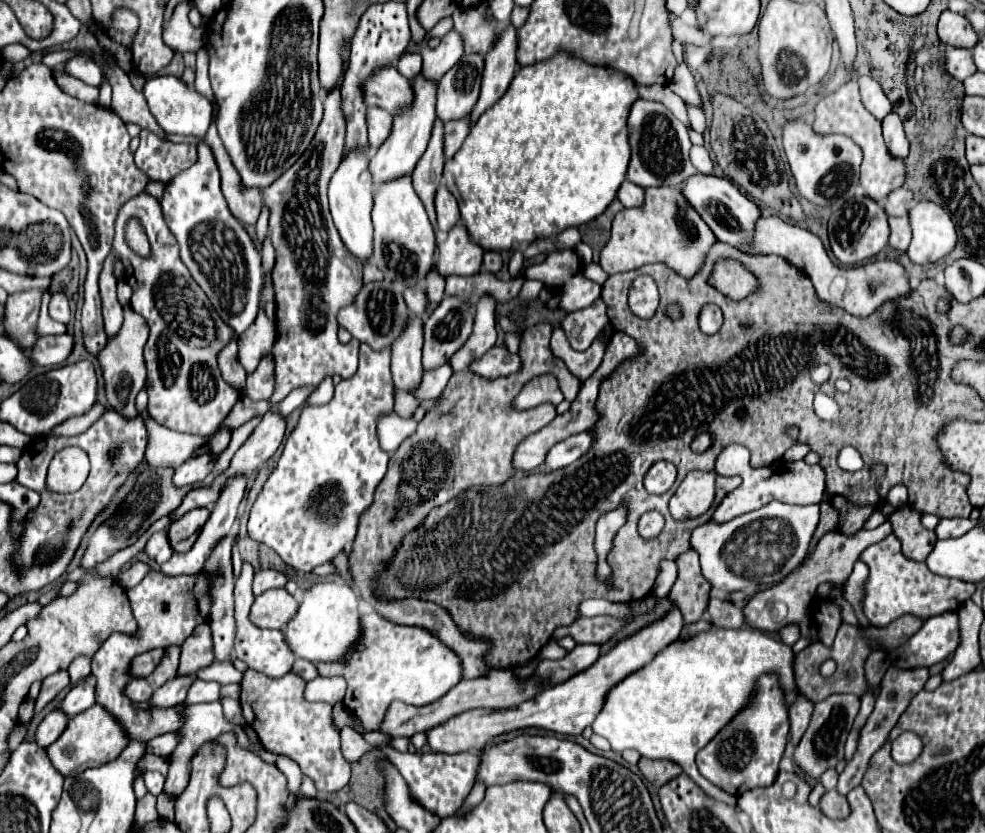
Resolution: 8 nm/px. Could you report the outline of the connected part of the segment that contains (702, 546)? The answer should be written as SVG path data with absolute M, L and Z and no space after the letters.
M769 502L759 510L741 514L731 522L707 522L693 530L691 546L701 560L701 572L713 588L723 592L757 592L779 584L801 560L815 526L819 522L819 506L791 506L783 502Z

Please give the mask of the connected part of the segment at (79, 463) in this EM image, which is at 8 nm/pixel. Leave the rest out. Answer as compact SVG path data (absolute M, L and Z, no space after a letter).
M63 448L53 456L47 470L47 490L55 494L75 492L87 480L89 471L89 458L81 448Z

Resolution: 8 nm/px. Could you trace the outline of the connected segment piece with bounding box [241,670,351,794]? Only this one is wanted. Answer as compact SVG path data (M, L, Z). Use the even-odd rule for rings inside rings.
M245 670L243 682L241 682L243 714L245 714L247 724L257 732L257 736L259 736L265 750L271 750L273 754L283 754L283 756L295 760L301 766L301 770L315 782L319 794L337 792L343 786L347 786L351 770L349 770L349 762L341 754L339 730L335 730L335 722L331 722L333 706L327 704L327 702L309 702L309 700L305 700L305 696L303 696L305 686L307 686L307 682L303 678L299 678L297 674L293 674L293 672L289 672L281 678L269 678L269 676L259 674L255 670Z

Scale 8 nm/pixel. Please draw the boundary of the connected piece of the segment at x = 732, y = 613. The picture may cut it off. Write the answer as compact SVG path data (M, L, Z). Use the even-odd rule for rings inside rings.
M711 598L709 606L707 606L707 614L709 614L709 622L715 628L731 628L737 630L745 624L743 620L743 612L741 608L721 600L721 598Z

